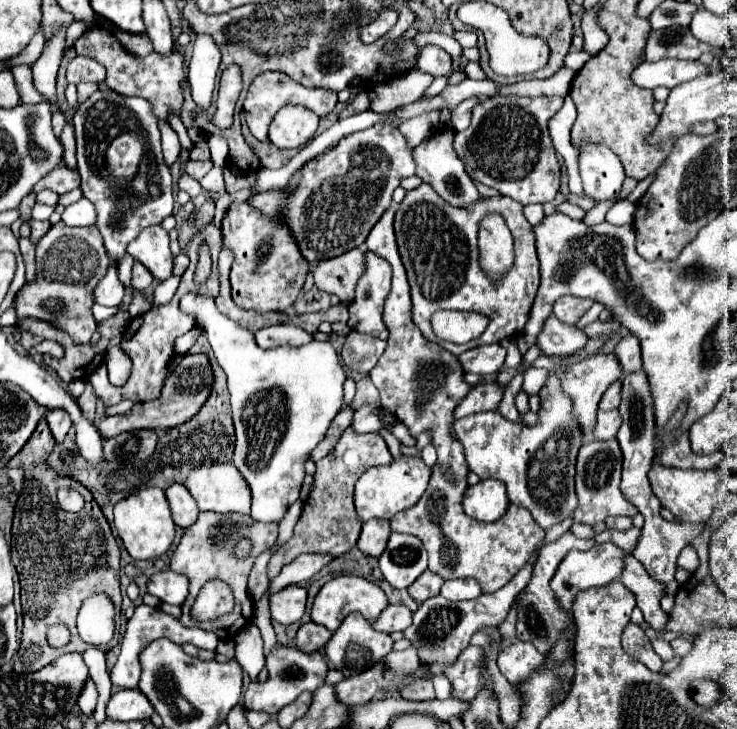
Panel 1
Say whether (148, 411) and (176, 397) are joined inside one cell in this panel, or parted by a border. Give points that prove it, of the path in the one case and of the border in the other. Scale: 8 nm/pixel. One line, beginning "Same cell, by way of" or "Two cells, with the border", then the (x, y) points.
Same cell, by way of (166, 412)

